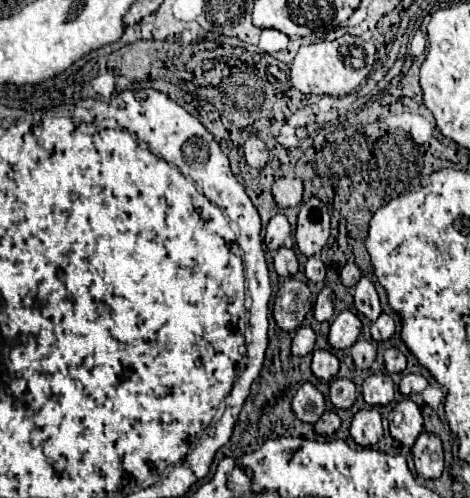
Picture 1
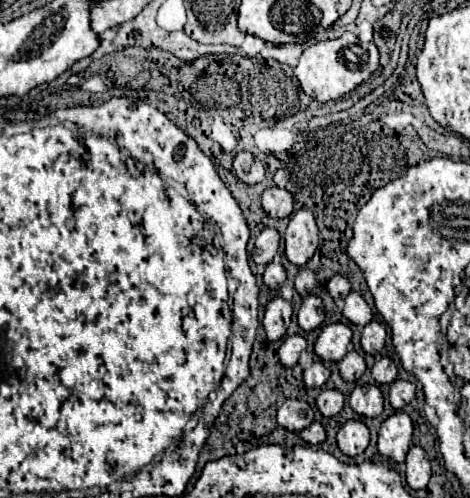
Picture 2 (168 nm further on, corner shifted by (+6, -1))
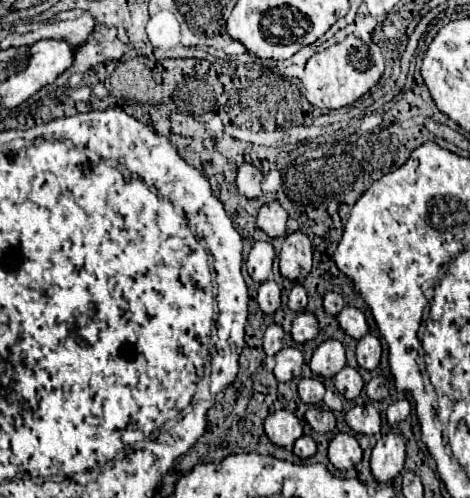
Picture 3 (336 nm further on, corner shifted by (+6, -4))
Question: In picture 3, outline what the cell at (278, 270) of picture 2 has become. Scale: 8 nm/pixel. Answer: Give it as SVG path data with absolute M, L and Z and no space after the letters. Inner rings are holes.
M266 280L264 284L260 284L256 300L264 314L276 312L276 308L280 306L280 286L274 280Z

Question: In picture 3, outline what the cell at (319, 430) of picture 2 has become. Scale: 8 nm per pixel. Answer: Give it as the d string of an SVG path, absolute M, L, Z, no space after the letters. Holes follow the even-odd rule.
M300 436L294 444L294 454L300 458L310 458L316 454L316 442L312 440L312 436Z

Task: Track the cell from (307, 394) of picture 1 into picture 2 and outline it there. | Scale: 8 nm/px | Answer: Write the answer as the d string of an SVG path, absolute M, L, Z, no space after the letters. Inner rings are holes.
M286 399L282 403L282 407L278 409L276 421L280 427L284 427L288 431L300 433L302 429L306 429L314 421L314 411L310 409L310 405L306 401Z

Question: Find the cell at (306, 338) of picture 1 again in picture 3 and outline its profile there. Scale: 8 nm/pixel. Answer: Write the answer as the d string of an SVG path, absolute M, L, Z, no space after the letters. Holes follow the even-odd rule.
M286 346L282 348L276 356L274 356L274 376L280 380L280 382L290 382L294 378L300 376L302 372L302 352L294 346Z

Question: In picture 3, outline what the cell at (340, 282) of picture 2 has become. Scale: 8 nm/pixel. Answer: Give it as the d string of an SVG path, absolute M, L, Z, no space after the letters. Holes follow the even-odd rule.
M326 292L324 296L324 310L332 316L336 316L344 308L344 298L340 292Z

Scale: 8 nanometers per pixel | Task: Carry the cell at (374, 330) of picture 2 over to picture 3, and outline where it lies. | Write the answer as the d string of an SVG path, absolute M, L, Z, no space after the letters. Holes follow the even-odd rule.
M366 334L364 338L358 340L356 360L362 368L374 370L380 364L380 356L382 356L382 346L380 346L380 340L374 334Z

